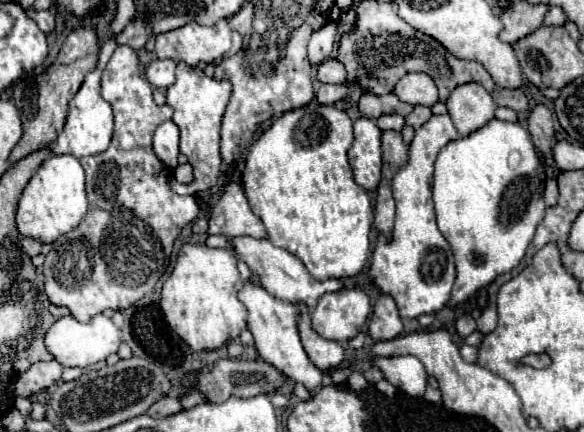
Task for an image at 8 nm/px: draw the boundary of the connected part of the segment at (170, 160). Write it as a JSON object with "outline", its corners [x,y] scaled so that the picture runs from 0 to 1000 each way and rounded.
{"outline":[[[288,278],[288,282],[277,282],[267,306],[264,306],[264,319],[260,319],[260,338],[264,338],[264,352],[267,361],[274,366],[274,375],[281,375],[281,384],[288,384],[295,398],[301,394],[305,384],[305,292]]]}

